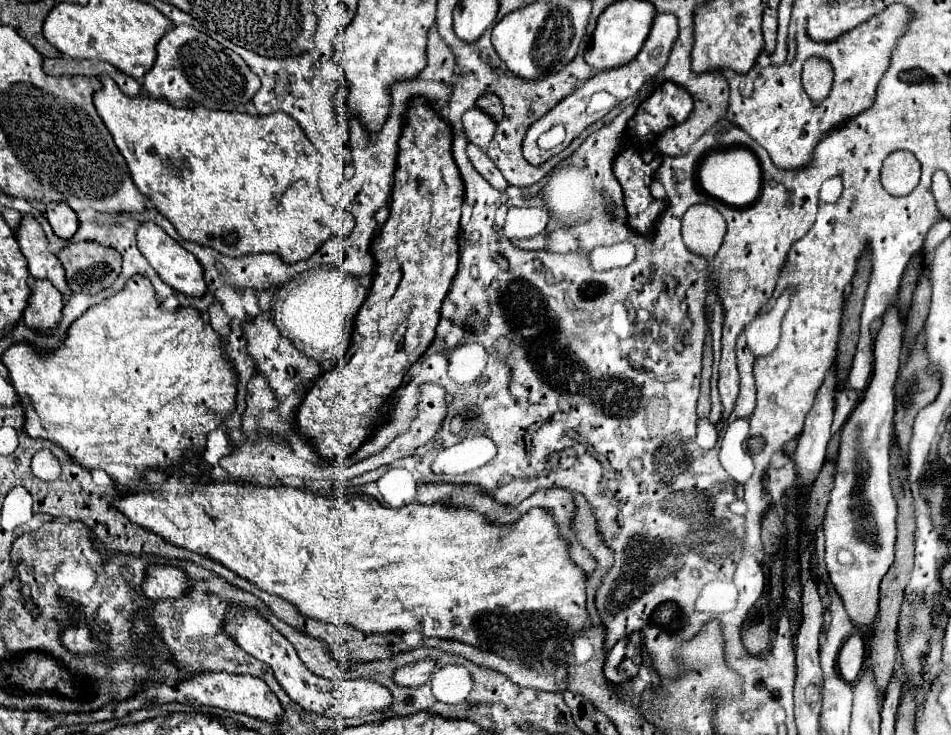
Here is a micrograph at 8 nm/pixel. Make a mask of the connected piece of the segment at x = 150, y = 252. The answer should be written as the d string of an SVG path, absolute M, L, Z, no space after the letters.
M145 221L137 227L137 249L145 255L145 259L151 263L151 267L159 273L159 277L173 289L185 295L199 297L205 293L205 281L203 281L203 269L197 263L197 259L185 251L175 239L171 239L159 225L153 225L153 221Z

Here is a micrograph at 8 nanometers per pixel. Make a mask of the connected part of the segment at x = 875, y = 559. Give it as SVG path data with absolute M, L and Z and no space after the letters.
M889 307L875 339L871 381L841 431L835 487L823 519L827 571L857 627L875 621L879 611L879 583L893 563L897 507L889 485L889 443L895 415L893 385L901 367L901 337L903 325L897 307Z

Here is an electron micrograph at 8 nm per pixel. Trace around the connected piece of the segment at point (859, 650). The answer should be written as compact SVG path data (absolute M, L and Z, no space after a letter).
M857 631L843 643L839 657L837 657L839 673L847 683L853 683L857 679L861 671L863 655L865 655L865 641L863 641L863 635Z

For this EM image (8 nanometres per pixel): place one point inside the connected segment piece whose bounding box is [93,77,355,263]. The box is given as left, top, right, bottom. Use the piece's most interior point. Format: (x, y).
(212, 173)

